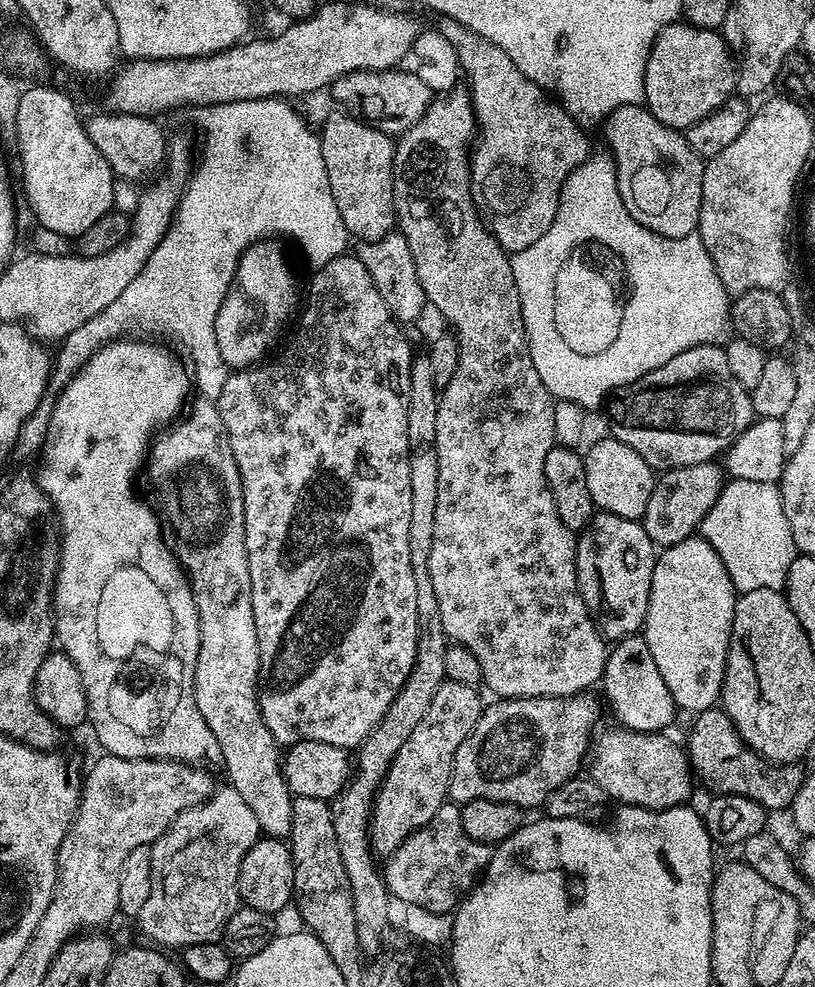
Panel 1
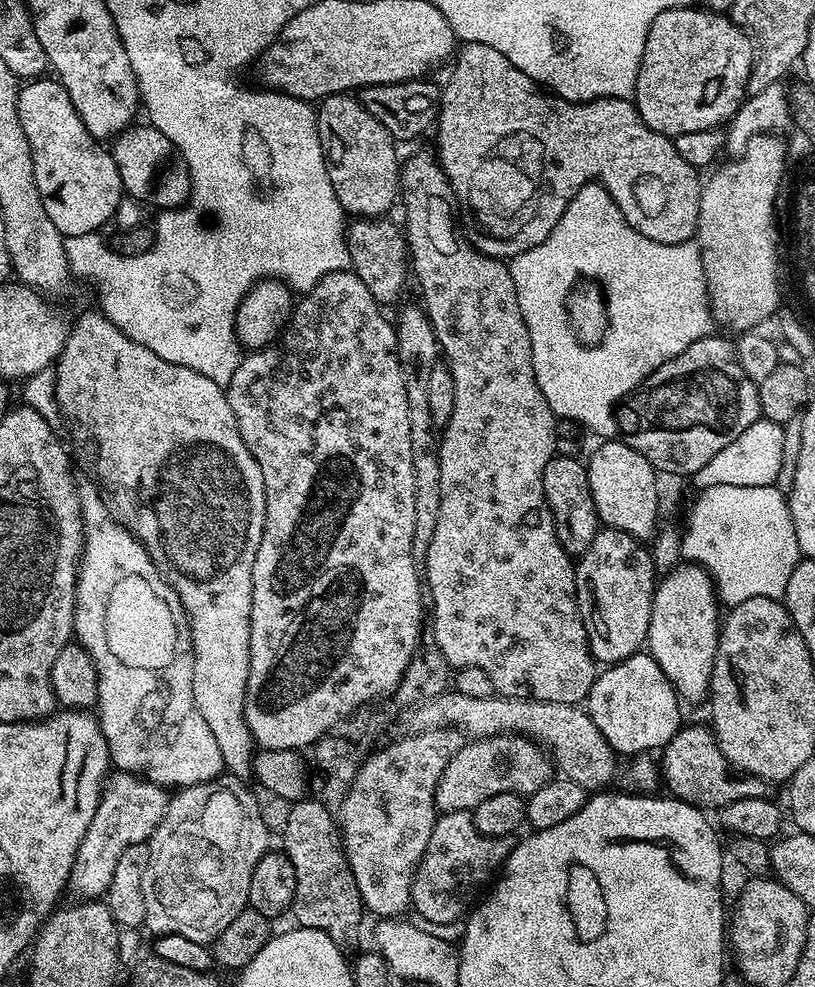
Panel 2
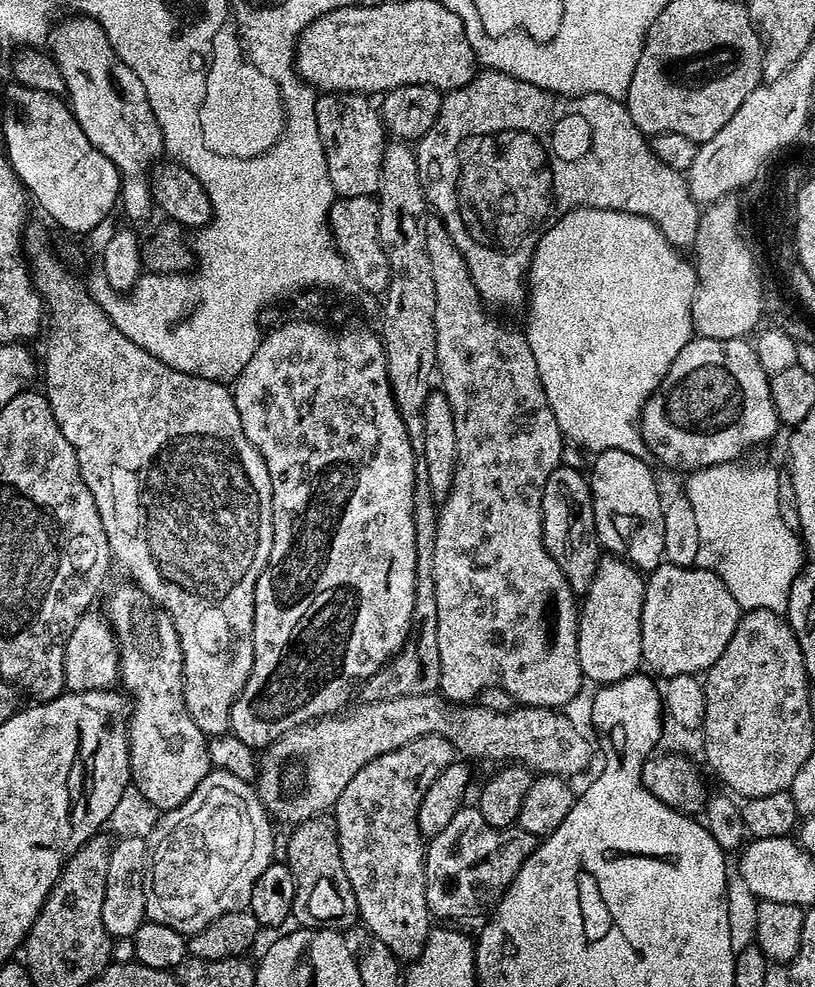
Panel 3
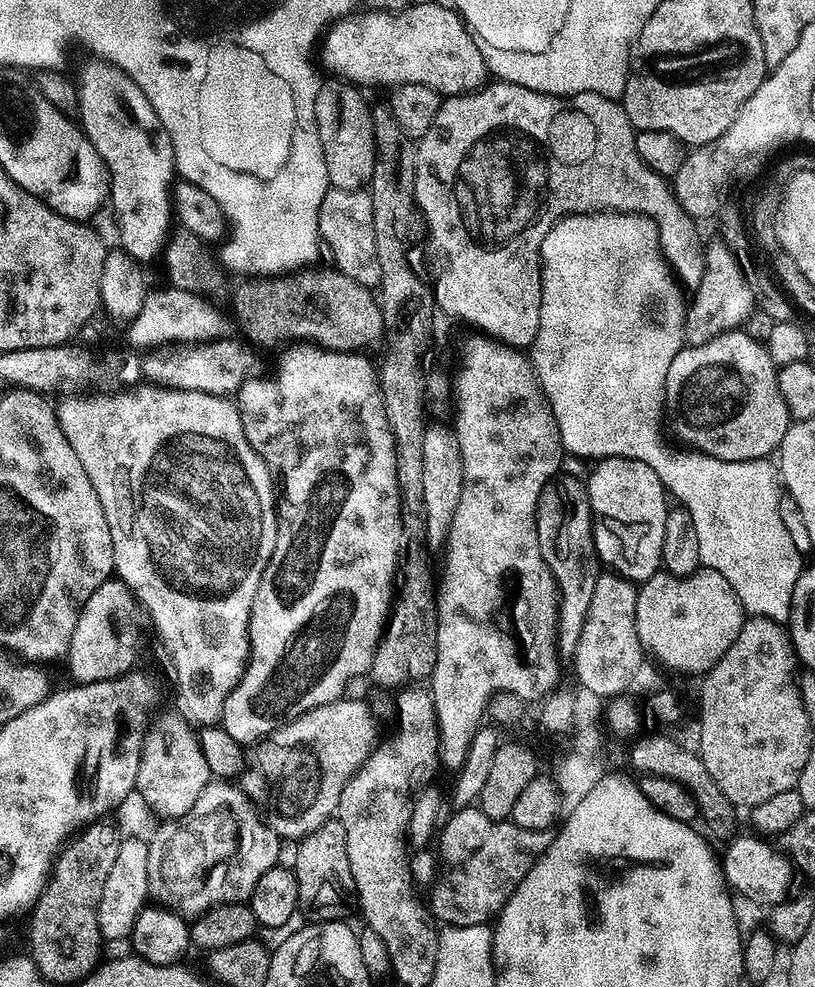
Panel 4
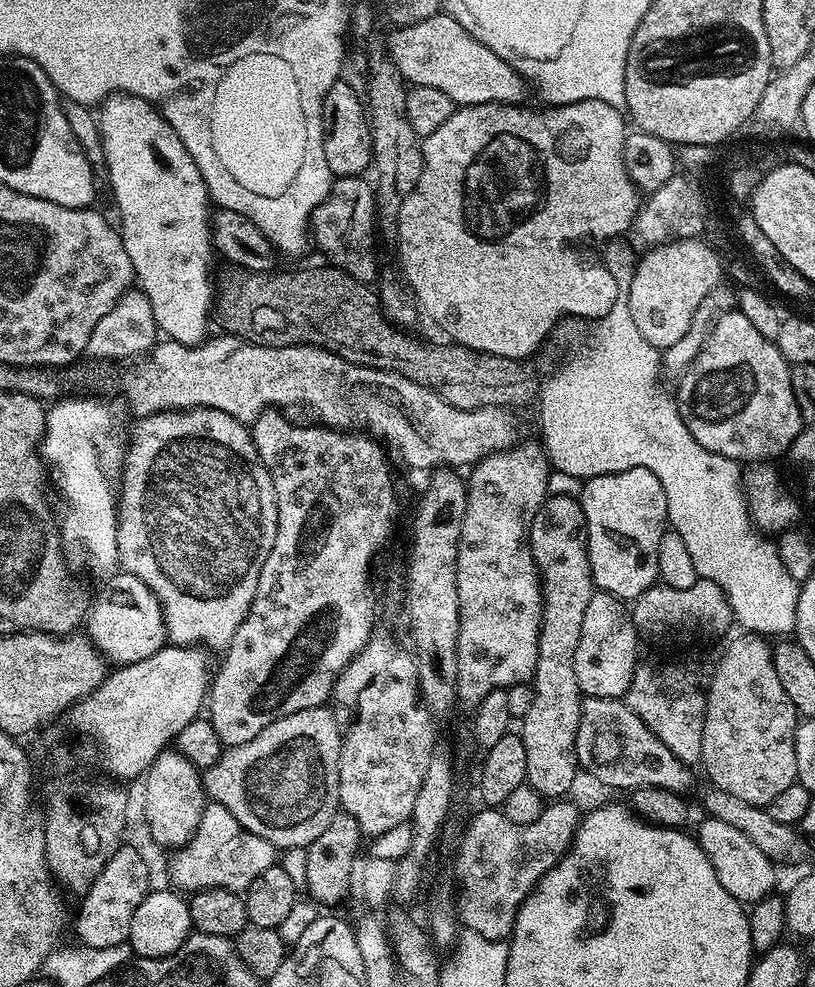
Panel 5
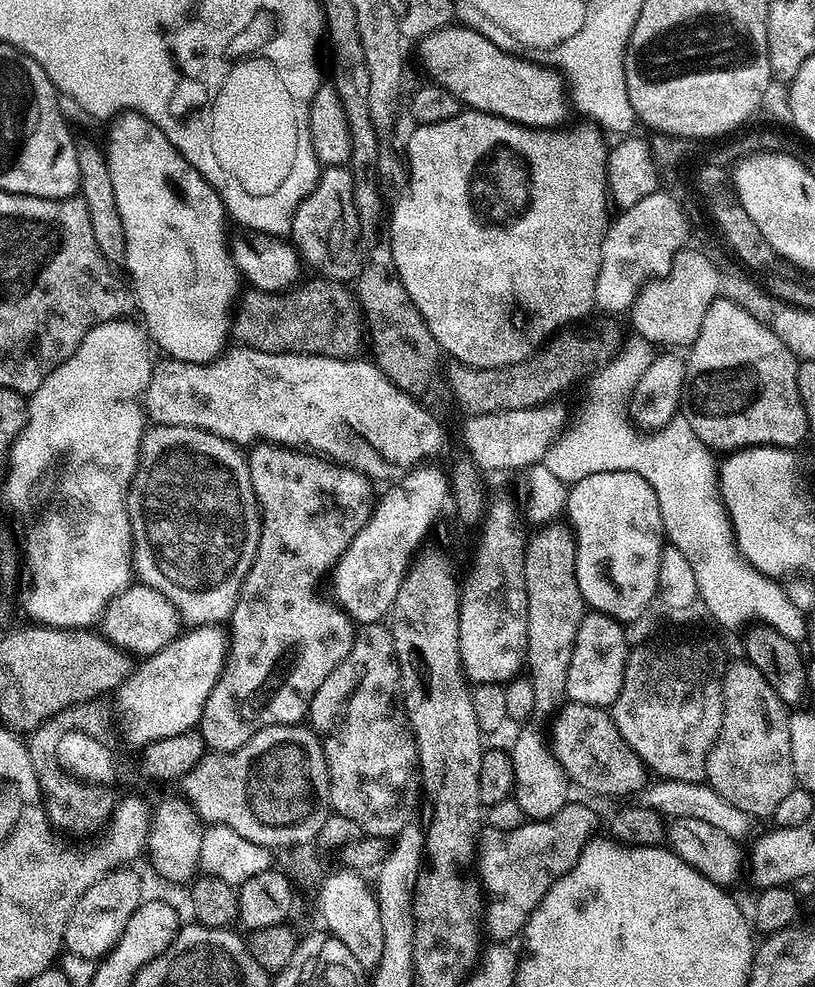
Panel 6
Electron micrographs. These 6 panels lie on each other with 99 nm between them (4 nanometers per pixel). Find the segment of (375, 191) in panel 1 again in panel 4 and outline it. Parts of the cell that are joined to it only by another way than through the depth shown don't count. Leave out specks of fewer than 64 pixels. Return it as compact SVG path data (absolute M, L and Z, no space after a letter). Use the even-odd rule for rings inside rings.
M343 78L328 79L321 83L316 99L316 125L318 126L318 138L322 142L322 154L326 158L328 182L331 187L342 190L364 188L371 181L376 165L376 139L372 129L372 110L369 101L364 101L364 96L360 93L363 91L355 83Z

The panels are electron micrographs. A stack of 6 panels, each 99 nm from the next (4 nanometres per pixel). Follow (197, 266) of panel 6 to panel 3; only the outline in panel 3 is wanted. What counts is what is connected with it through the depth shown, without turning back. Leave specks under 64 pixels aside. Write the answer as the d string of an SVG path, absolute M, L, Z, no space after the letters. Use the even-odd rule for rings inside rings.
M83 14L64 19L51 29L50 55L58 62L58 70L62 70L67 103L78 126L82 126L82 134L86 134L120 172L119 203L122 208L124 204L125 214L132 220L144 220L154 212L150 173L165 155L164 135L154 118L154 110L150 110L146 86L142 86L142 78L122 62L106 30L102 30L96 20Z

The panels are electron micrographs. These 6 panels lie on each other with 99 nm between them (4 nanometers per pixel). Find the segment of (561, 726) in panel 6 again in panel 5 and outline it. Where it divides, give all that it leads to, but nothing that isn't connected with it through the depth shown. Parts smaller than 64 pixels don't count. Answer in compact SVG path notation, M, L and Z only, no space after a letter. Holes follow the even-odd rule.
M594 696L581 703L576 731L576 763L608 790L665 788L677 794L687 794L692 788L693 769L670 754L664 743L629 711L627 703L619 699L602 700Z

